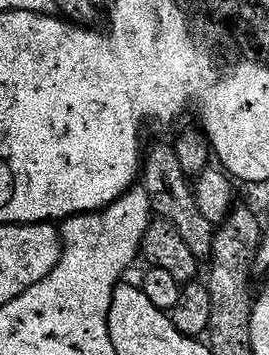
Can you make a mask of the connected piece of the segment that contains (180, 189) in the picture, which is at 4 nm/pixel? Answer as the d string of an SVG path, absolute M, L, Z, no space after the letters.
M172 145L148 147L143 158L143 165L139 175L139 182L147 192L147 196L153 205L153 213L158 219L171 223L183 236L187 248L195 252L198 260L209 260L213 257L213 235L215 233L214 223L199 212L199 204L193 195L191 180L183 172L179 164L179 156Z

